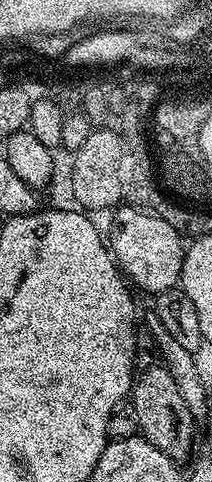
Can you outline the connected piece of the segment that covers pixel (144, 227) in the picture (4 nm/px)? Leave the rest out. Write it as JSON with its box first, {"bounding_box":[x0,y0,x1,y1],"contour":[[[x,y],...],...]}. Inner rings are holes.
{"bounding_box":[107,207,187,295],"contour":[[[121,207],[113,215],[113,230],[107,233],[107,244],[122,274],[134,286],[137,284],[150,295],[178,288],[187,248],[186,242],[181,242],[183,234],[163,219],[152,217],[139,209]]]}

